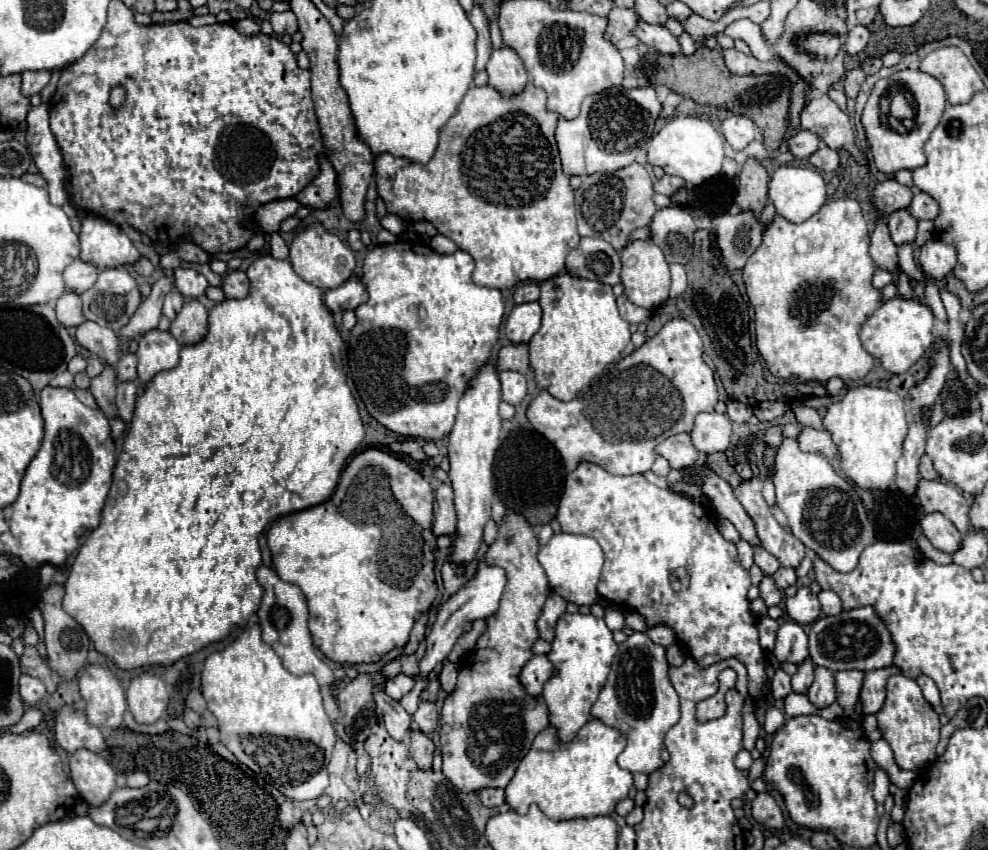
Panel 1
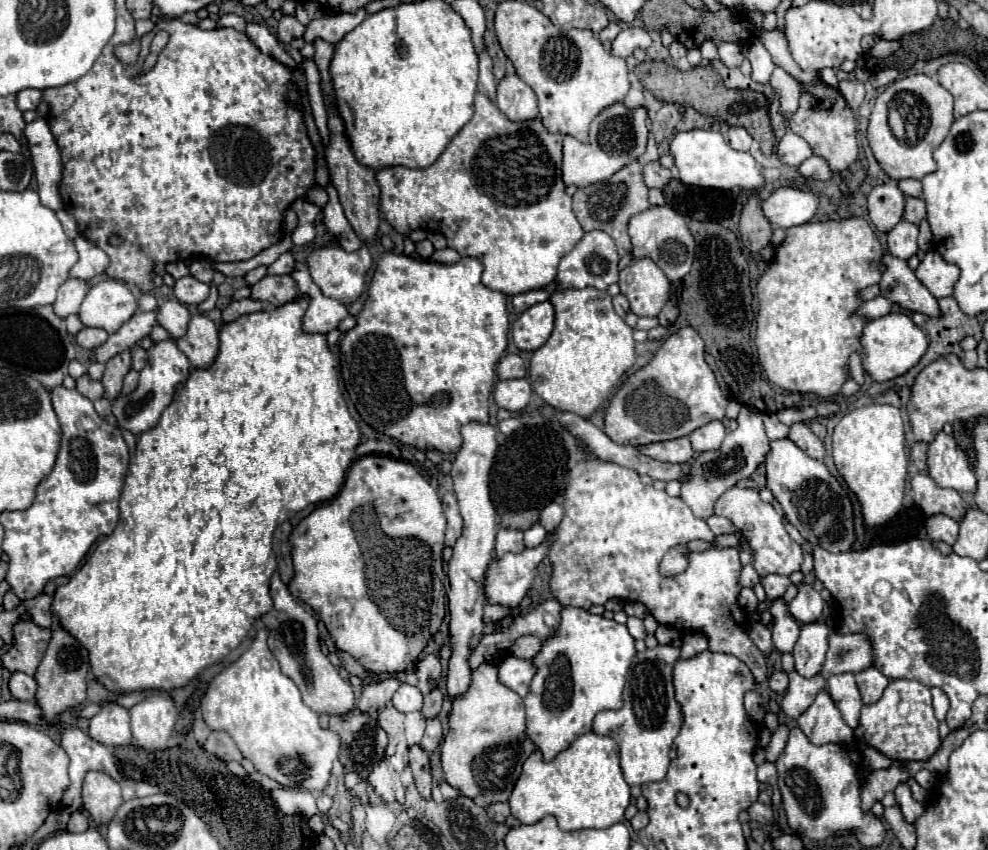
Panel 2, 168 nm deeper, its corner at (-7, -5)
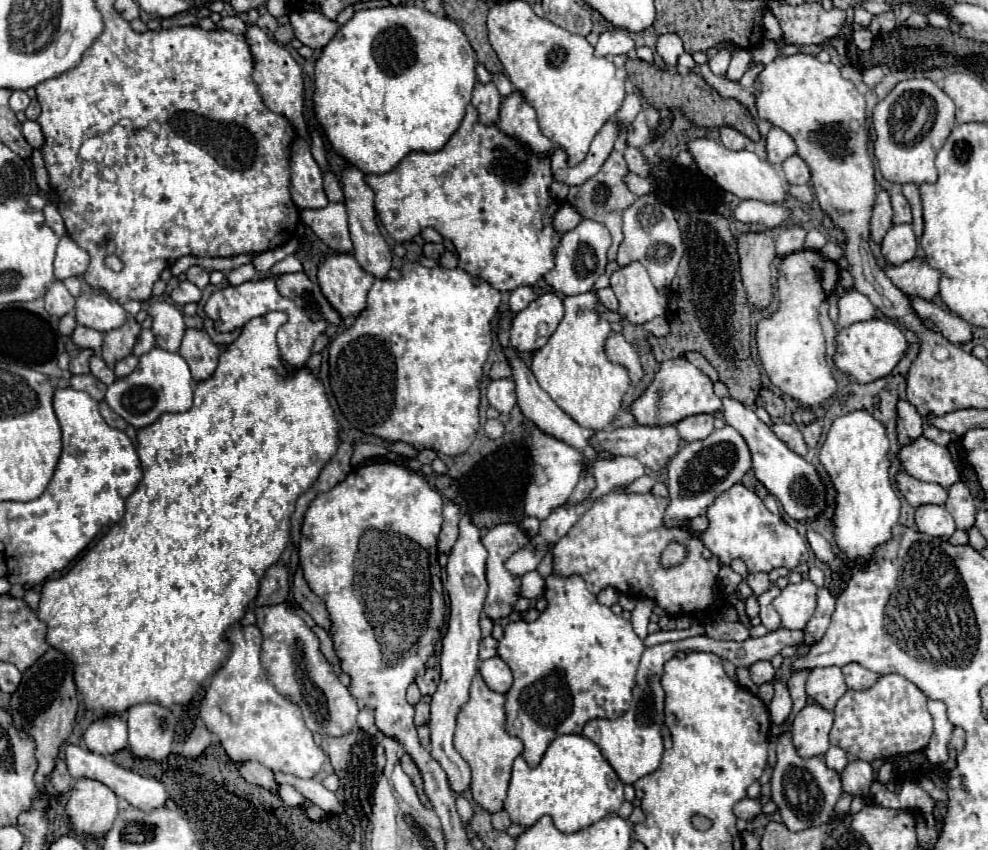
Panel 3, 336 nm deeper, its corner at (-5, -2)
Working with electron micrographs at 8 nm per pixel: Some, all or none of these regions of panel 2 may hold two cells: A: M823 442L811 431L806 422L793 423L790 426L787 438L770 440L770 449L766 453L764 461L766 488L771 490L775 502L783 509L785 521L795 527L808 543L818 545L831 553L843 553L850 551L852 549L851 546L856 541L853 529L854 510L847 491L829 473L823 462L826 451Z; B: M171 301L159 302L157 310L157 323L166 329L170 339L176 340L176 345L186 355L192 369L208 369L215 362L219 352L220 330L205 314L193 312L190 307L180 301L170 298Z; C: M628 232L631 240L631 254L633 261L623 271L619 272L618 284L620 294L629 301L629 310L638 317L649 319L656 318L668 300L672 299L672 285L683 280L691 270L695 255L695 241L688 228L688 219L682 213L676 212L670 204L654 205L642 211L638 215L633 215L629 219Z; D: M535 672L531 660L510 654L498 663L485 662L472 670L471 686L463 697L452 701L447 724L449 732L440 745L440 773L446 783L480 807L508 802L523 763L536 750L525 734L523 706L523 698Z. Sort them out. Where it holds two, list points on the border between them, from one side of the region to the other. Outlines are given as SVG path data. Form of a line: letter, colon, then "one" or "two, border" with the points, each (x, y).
A: two, border (787, 438), (792, 440), (810, 456), (822, 460)
B: two, border (192, 313), (188, 320), (186, 332), (176, 340)
C: two, border (633, 260), (636, 258), (648, 258), (672, 284)
D: two, border (497, 663), (497, 679), (522, 698)

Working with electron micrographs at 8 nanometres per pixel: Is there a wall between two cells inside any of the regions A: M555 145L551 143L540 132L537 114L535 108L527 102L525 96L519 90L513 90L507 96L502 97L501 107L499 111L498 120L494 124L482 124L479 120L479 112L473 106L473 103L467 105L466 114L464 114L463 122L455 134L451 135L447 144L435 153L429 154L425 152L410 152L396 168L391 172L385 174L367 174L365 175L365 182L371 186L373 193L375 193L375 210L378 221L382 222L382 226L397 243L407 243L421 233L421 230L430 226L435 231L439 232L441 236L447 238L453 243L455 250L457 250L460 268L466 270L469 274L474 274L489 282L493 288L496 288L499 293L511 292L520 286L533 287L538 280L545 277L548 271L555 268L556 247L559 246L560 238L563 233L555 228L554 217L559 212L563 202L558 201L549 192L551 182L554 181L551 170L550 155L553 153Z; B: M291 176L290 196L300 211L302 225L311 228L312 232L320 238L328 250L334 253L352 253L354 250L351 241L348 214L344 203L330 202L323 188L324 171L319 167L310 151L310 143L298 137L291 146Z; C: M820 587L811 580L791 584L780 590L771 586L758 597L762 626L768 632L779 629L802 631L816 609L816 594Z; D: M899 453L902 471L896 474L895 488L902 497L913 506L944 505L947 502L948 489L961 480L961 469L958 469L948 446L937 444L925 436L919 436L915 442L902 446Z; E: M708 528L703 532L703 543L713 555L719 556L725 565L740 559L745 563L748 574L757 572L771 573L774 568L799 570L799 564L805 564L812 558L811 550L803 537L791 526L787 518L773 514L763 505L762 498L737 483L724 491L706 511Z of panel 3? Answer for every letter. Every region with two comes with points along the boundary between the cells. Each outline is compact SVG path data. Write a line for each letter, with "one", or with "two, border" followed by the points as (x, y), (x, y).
A: two, border (496, 123), (508, 135), (512, 135), (526, 143), (537, 153), (547, 153), (549, 155)
B: two, border (329, 200), (322, 207), (302, 209), (300, 211)
C: two, border (781, 590), (771, 604), (778, 613), (783, 626)
D: two, border (902, 471), (904, 470), (923, 481), (938, 483), (947, 489)
E: one

